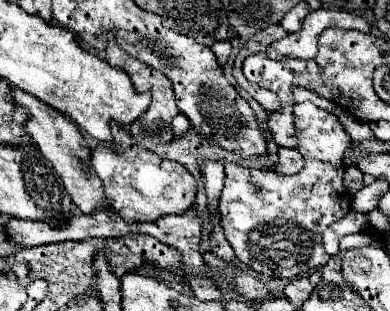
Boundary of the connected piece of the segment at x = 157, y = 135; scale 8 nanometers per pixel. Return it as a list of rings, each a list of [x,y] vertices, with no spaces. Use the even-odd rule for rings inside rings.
[[[109,43],[107,49],[105,49],[105,55],[107,55],[107,61],[109,61],[111,65],[117,65],[117,67],[121,67],[123,71],[129,73],[129,77],[131,77],[131,81],[133,81],[133,85],[135,85],[135,89],[137,89],[139,93],[143,93],[143,91],[151,91],[151,93],[153,93],[153,101],[151,101],[151,107],[147,109],[147,113],[145,113],[141,119],[137,119],[137,121],[129,127],[129,133],[133,135],[133,139],[137,141],[137,145],[141,145],[141,147],[145,147],[145,149],[153,149],[155,145],[167,145],[169,141],[173,141],[171,121],[173,121],[173,117],[179,113],[179,109],[177,109],[177,105],[175,105],[173,83],[171,83],[161,71],[155,71],[155,69],[151,69],[149,65],[145,65],[145,63],[141,63],[139,59],[131,57],[129,53],[125,53],[117,43]]]

